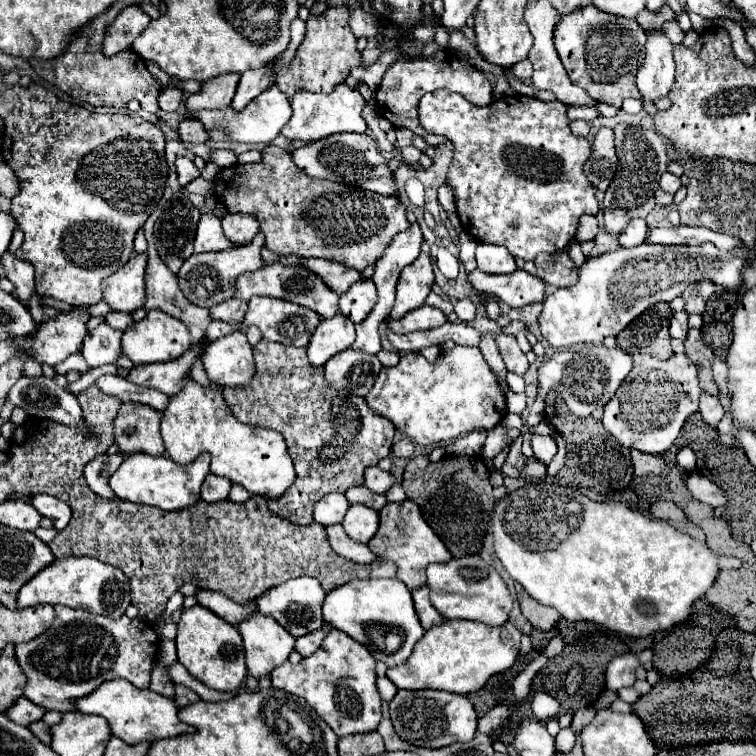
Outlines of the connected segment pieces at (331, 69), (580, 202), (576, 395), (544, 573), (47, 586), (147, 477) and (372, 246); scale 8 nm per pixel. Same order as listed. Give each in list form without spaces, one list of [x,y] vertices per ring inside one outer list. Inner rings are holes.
[[[342,6],[328,8],[320,16],[312,16],[306,24],[306,36],[302,44],[298,46],[298,52],[292,60],[292,64],[282,70],[276,78],[276,86],[292,98],[296,92],[316,92],[316,94],[328,94],[336,84],[342,84],[354,66],[362,66],[361,52],[356,50],[358,38],[348,28],[348,10]]]
[[[436,90],[420,100],[420,124],[430,134],[446,136],[454,144],[454,160],[448,170],[448,184],[456,194],[456,212],[464,230],[478,242],[500,244],[510,250],[514,258],[532,260],[540,252],[560,252],[574,238],[578,218],[582,214],[598,214],[596,188],[582,172],[590,156],[590,140],[578,138],[570,130],[566,118],[566,104],[542,102],[528,96],[504,96],[486,108],[472,106],[460,94]]]
[[[580,344],[568,350],[560,350],[552,354],[548,360],[544,360],[538,368],[540,378],[540,390],[544,396],[548,390],[554,390],[568,406],[568,410],[574,412],[574,416],[588,418],[594,408],[606,406],[608,400],[618,390],[620,382],[628,376],[632,370],[632,358],[628,352],[620,348],[604,348],[604,346],[592,346],[592,344]]]
[[[544,482],[526,484],[524,488],[508,494],[504,500],[500,500],[494,506],[492,522],[494,522],[492,532],[494,532],[494,550],[496,550],[496,556],[500,558],[502,566],[512,576],[512,580],[518,582],[518,584],[522,584],[524,590],[534,600],[538,600],[544,606],[556,608],[560,612],[560,616],[566,618],[566,620],[570,620],[570,622],[588,620],[588,622],[596,622],[596,624],[600,624],[600,626],[604,626],[608,630],[614,630],[614,632],[626,634],[626,636],[634,636],[634,638],[644,638],[644,636],[650,636],[654,632],[668,630],[668,628],[684,622],[690,616],[690,610],[692,610],[694,602],[698,598],[702,598],[712,588],[712,584],[716,582],[716,576],[720,572],[720,568],[718,568],[718,556],[706,546],[706,542],[700,542],[700,540],[696,540],[696,538],[692,538],[688,534],[682,534],[672,524],[662,522],[662,520],[656,520],[650,514],[630,510],[628,506],[624,506],[620,502],[592,502],[586,496],[578,494],[574,488],[566,488],[566,486],[558,486],[558,484],[544,484]],[[574,516],[580,516],[580,524],[574,524]]]
[[[56,558],[18,592],[18,608],[28,608],[36,604],[64,604],[68,608],[82,608],[92,614],[102,614],[116,620],[130,606],[130,584],[120,568],[104,564],[96,558]]]
[[[202,452],[192,464],[176,464],[166,456],[148,456],[148,454],[130,454],[124,458],[120,468],[110,476],[110,488],[116,498],[128,500],[134,504],[148,504],[162,510],[182,510],[200,500],[200,486],[210,472],[210,456]]]
[[[266,146],[262,150],[262,160],[256,164],[236,164],[230,168],[222,168],[214,178],[216,198],[224,200],[230,212],[250,214],[260,220],[260,230],[266,236],[266,248],[278,256],[302,256],[302,258],[326,258],[346,268],[366,270],[374,266],[376,260],[384,254],[384,248],[392,242],[392,238],[410,226],[406,218],[406,206],[400,198],[380,196],[374,192],[366,192],[360,188],[348,188],[338,182],[318,180],[304,174],[292,162],[290,154],[276,146]]]

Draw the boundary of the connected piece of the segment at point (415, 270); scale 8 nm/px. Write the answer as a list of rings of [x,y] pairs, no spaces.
[[[420,252],[420,256],[402,270],[396,286],[396,302],[392,306],[390,318],[400,320],[414,308],[420,308],[430,294],[434,284],[434,268],[430,254]]]

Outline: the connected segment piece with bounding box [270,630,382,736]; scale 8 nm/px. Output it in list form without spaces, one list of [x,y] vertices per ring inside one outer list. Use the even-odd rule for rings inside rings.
[[[330,630],[322,646],[300,664],[284,662],[272,670],[272,686],[286,690],[294,696],[302,696],[336,732],[336,736],[366,734],[376,730],[382,718],[382,702],[376,690],[376,660],[368,648],[352,640],[350,636]]]

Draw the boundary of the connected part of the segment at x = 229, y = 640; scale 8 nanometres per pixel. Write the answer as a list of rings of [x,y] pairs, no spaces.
[[[192,606],[182,612],[176,636],[178,662],[202,684],[220,692],[236,692],[246,680],[248,668],[244,664],[244,646],[238,630],[202,606]]]

